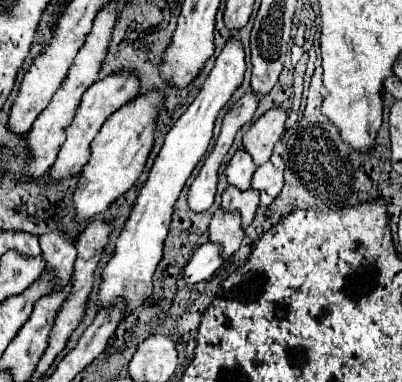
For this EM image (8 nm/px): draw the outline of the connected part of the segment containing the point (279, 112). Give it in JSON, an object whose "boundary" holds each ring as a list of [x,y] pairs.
{"boundary":[[[272,108],[264,116],[260,116],[244,134],[244,150],[252,156],[256,166],[262,166],[272,156],[274,144],[286,132],[284,122],[286,122],[284,108]]]}

